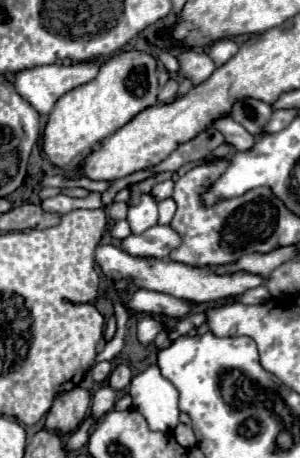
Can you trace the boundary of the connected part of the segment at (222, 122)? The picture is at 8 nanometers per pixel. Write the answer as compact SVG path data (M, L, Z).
M220 116L212 122L212 128L218 130L224 140L232 146L236 146L238 150L248 150L248 146L254 144L254 136L248 134L238 122L234 122L230 116Z

